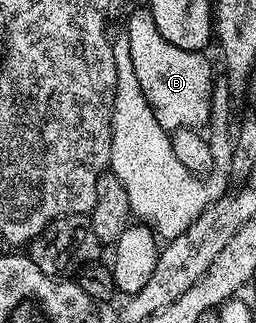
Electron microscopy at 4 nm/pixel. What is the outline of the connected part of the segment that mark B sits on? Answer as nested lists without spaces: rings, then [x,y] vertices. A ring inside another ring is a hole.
[[[125,22],[129,36],[130,54],[137,74],[138,85],[146,101],[154,109],[155,119],[167,131],[197,130],[211,120],[212,67],[203,52],[178,49],[164,37],[160,39],[132,39],[132,24]]]

